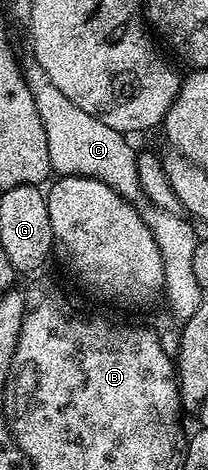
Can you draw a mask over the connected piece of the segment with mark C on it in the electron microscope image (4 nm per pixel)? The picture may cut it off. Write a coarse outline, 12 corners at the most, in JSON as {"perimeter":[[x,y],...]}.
{"perimeter":[[38,60],[24,63],[55,176],[142,195],[121,131],[68,101]]}

